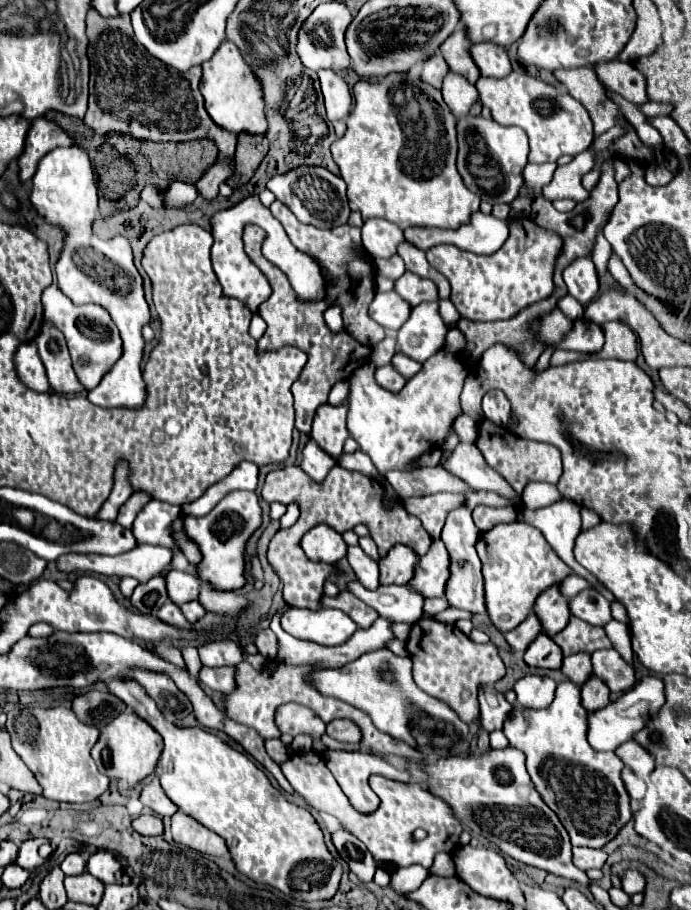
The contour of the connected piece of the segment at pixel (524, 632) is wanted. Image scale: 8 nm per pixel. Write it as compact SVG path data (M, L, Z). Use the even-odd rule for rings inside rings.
M531 613L517 629L505 633L505 641L509 643L511 651L517 653L517 651L525 651L539 633L541 633L541 625L537 623L535 615Z

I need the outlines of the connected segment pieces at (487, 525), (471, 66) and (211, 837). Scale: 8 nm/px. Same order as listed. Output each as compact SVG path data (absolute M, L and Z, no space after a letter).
M475 507L473 509L473 519L479 531L489 531L499 523L511 523L515 521L517 513L513 507L505 507L505 509L493 509L493 507Z
M459 27L441 45L441 55L443 55L445 63L449 65L451 73L463 75L469 83L475 83L479 79L479 71L477 71L473 59L469 59L469 47L471 47L471 43L469 43L469 39L465 39L465 29Z
M177 811L171 817L171 833L173 833L175 843L181 843L195 851L201 851L207 855L225 855L227 853L225 841L217 833L209 831L199 821L195 821L191 815L185 815L183 811Z

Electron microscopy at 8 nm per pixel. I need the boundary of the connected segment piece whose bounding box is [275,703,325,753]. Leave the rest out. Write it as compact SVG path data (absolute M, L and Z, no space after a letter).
M297 703L281 705L275 713L275 723L281 733L289 733L293 737L311 735L313 751L317 751L317 753L325 751L325 745L321 741L321 737L325 735L325 723L311 709L297 705Z

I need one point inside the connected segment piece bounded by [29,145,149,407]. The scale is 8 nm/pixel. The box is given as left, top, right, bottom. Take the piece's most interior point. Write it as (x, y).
(89, 270)

